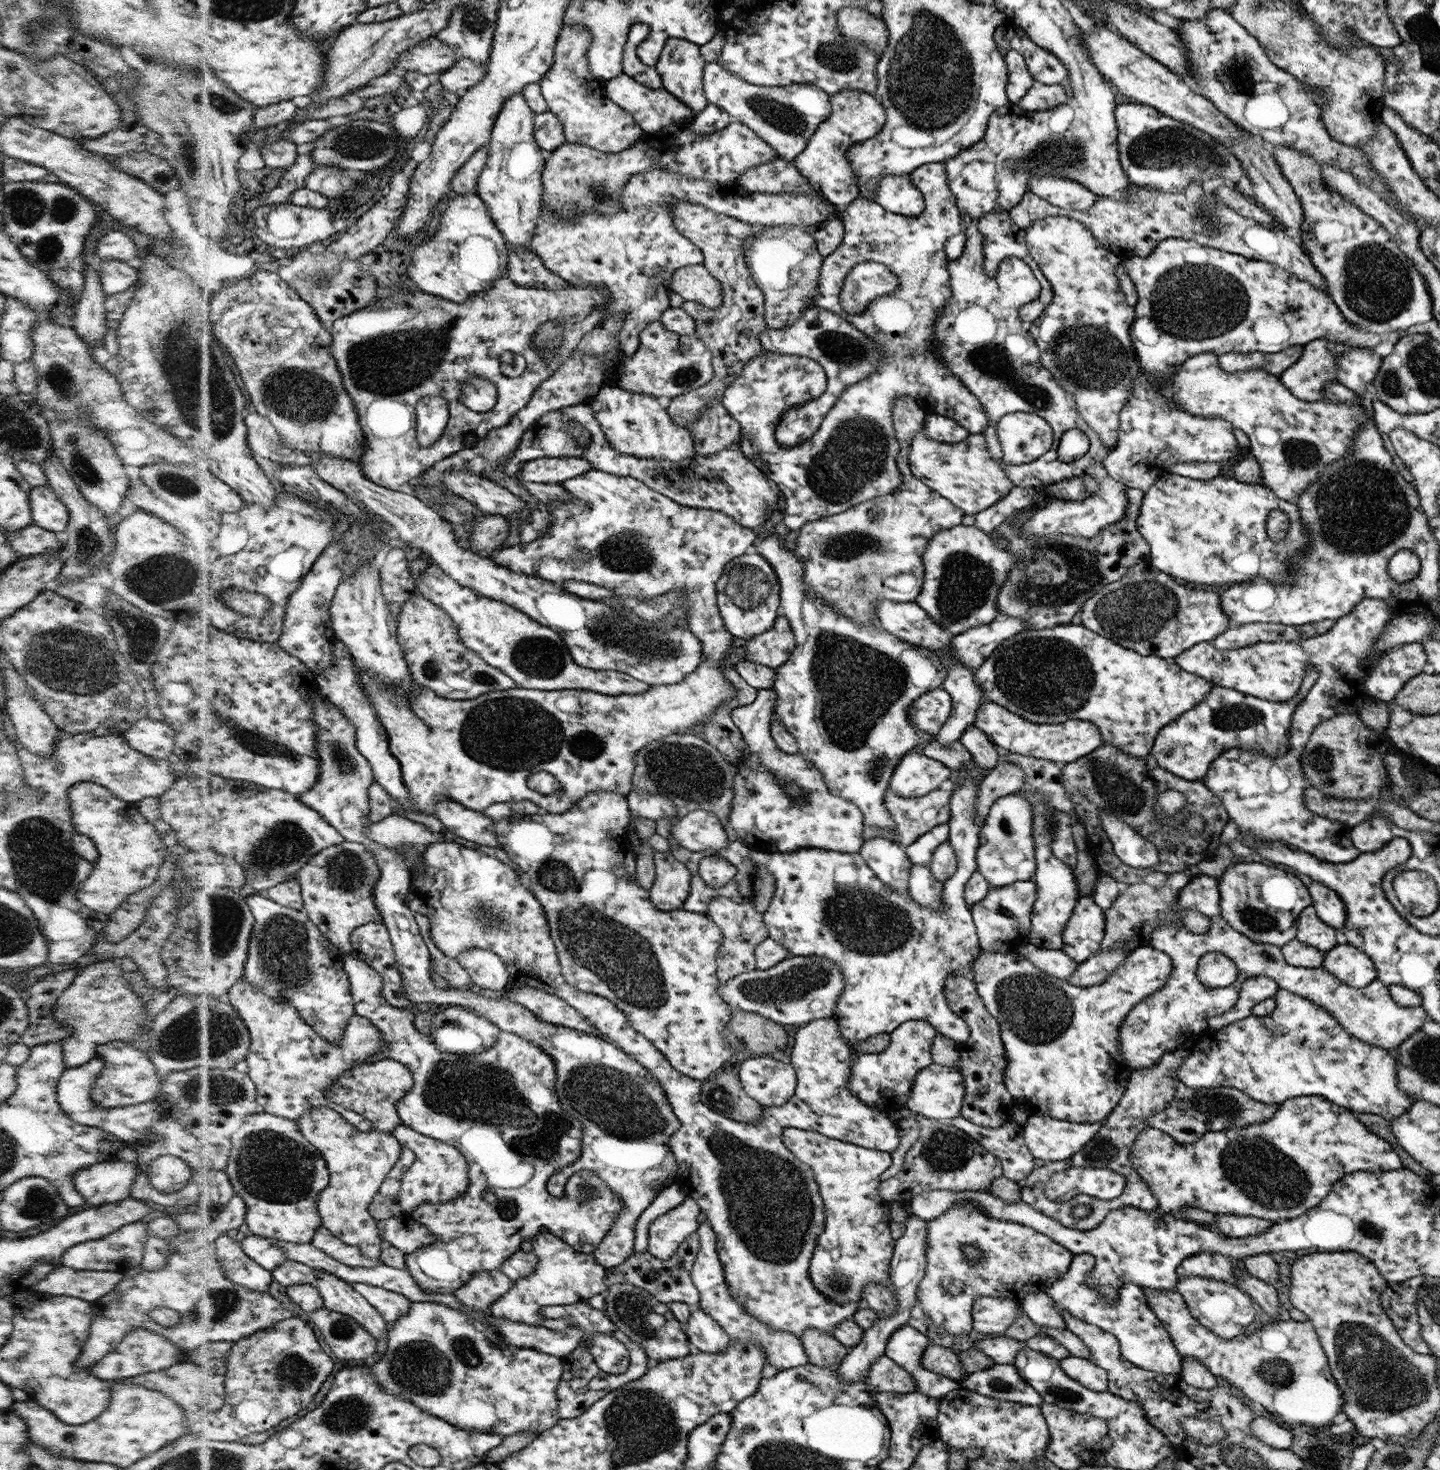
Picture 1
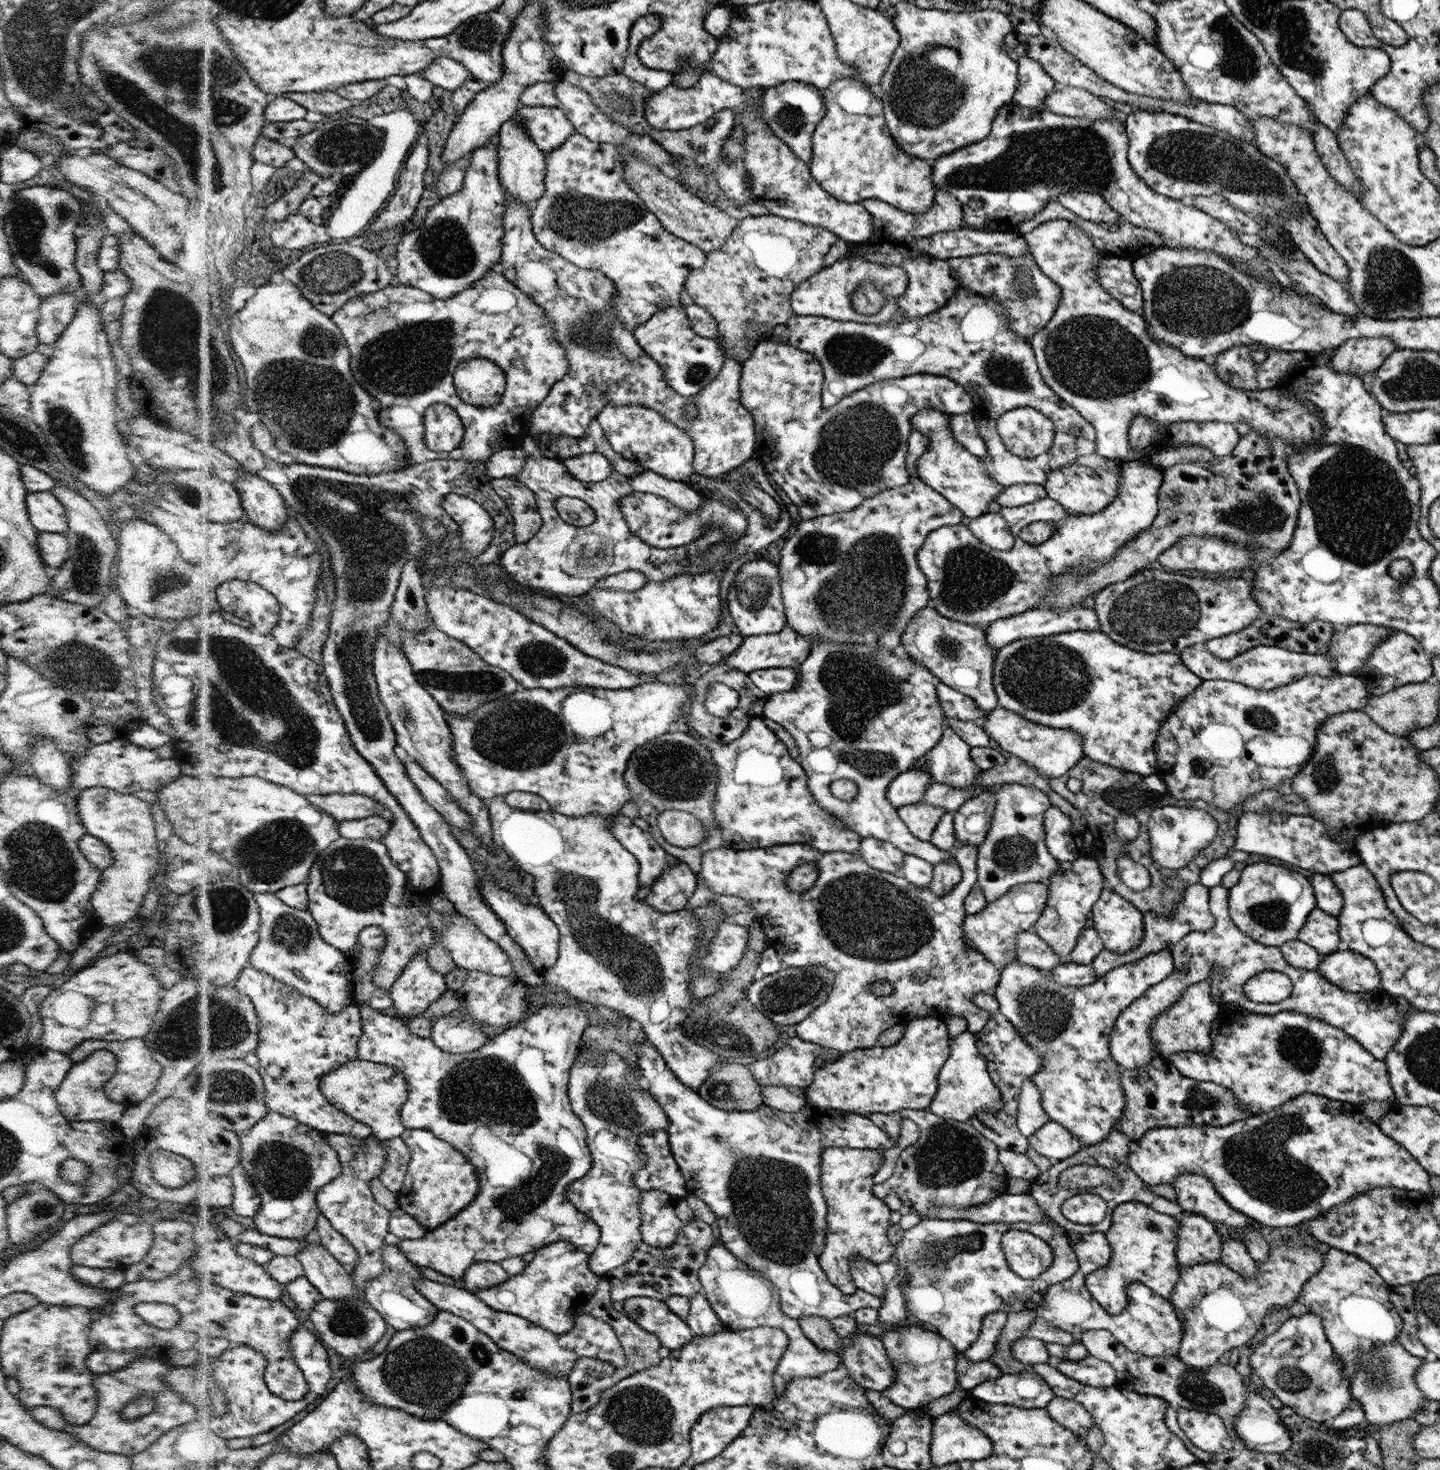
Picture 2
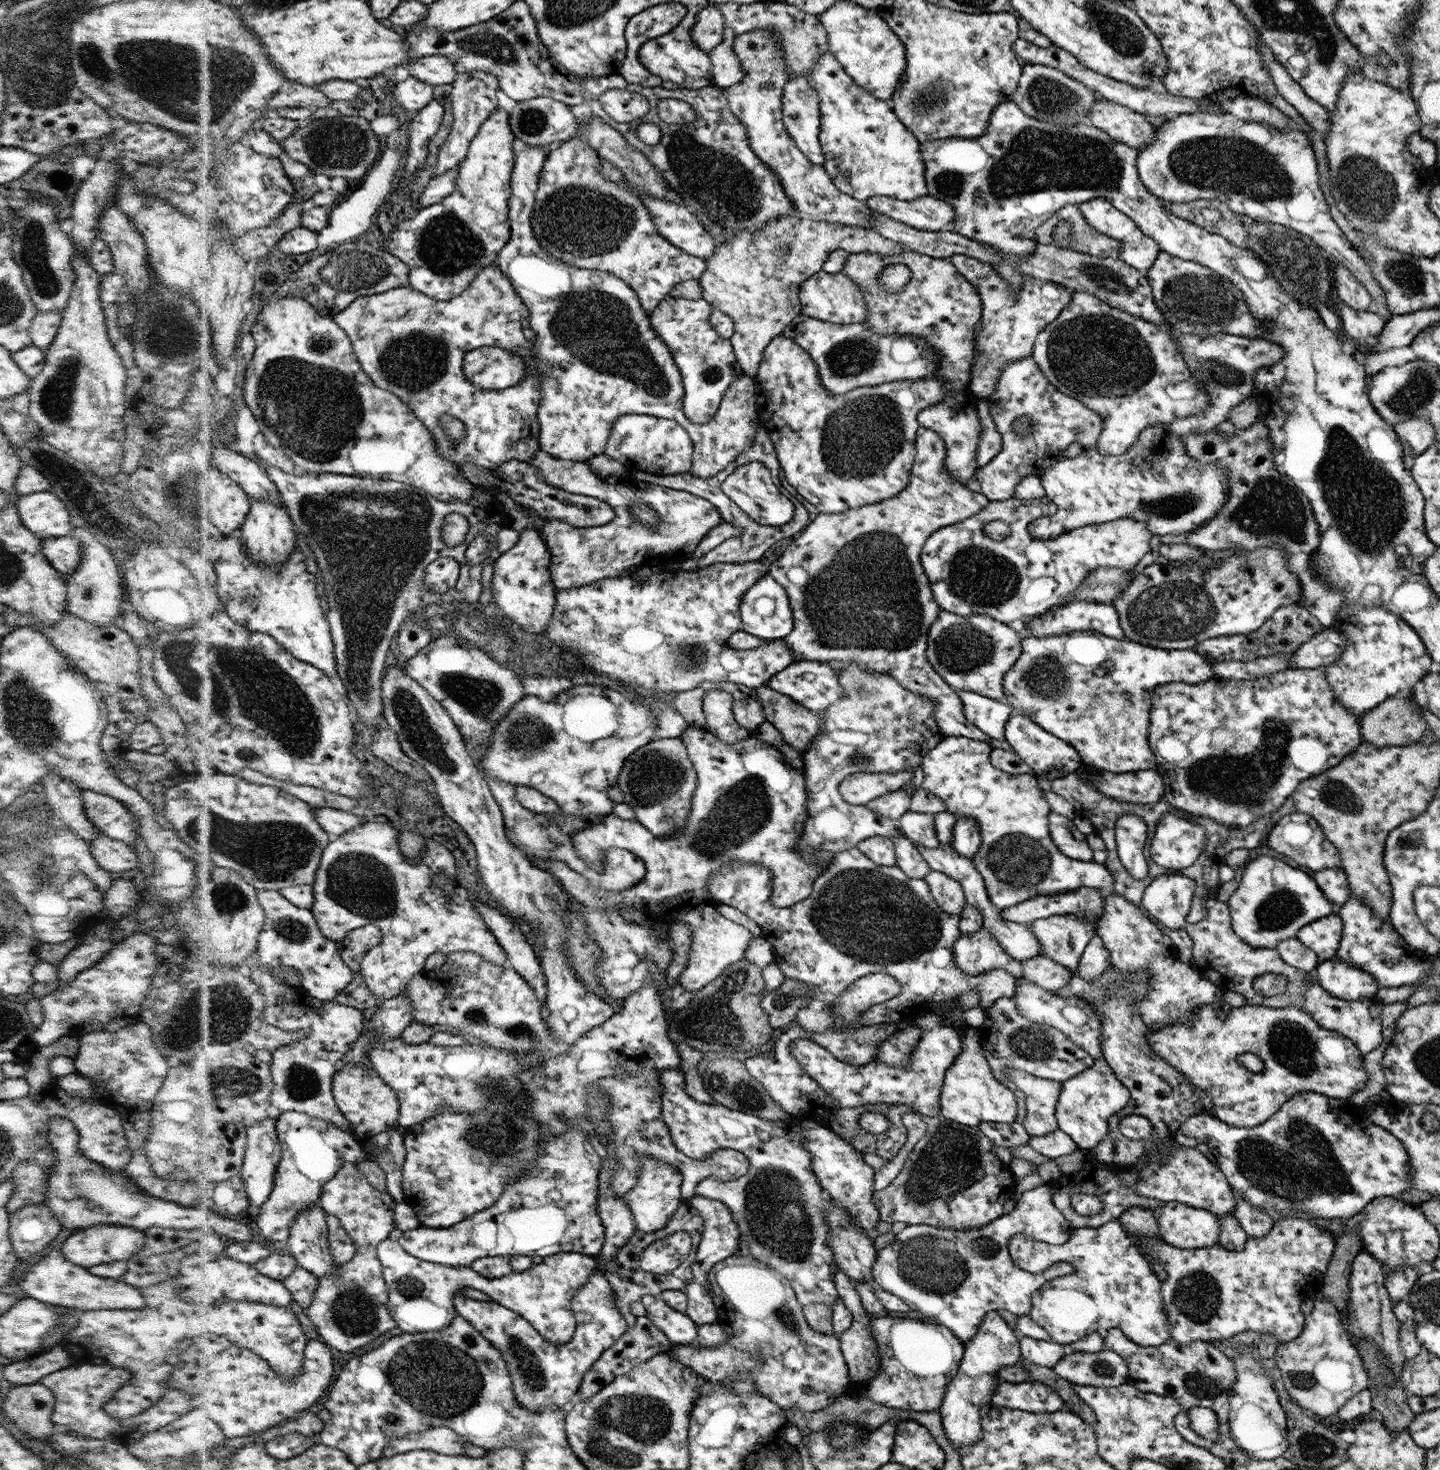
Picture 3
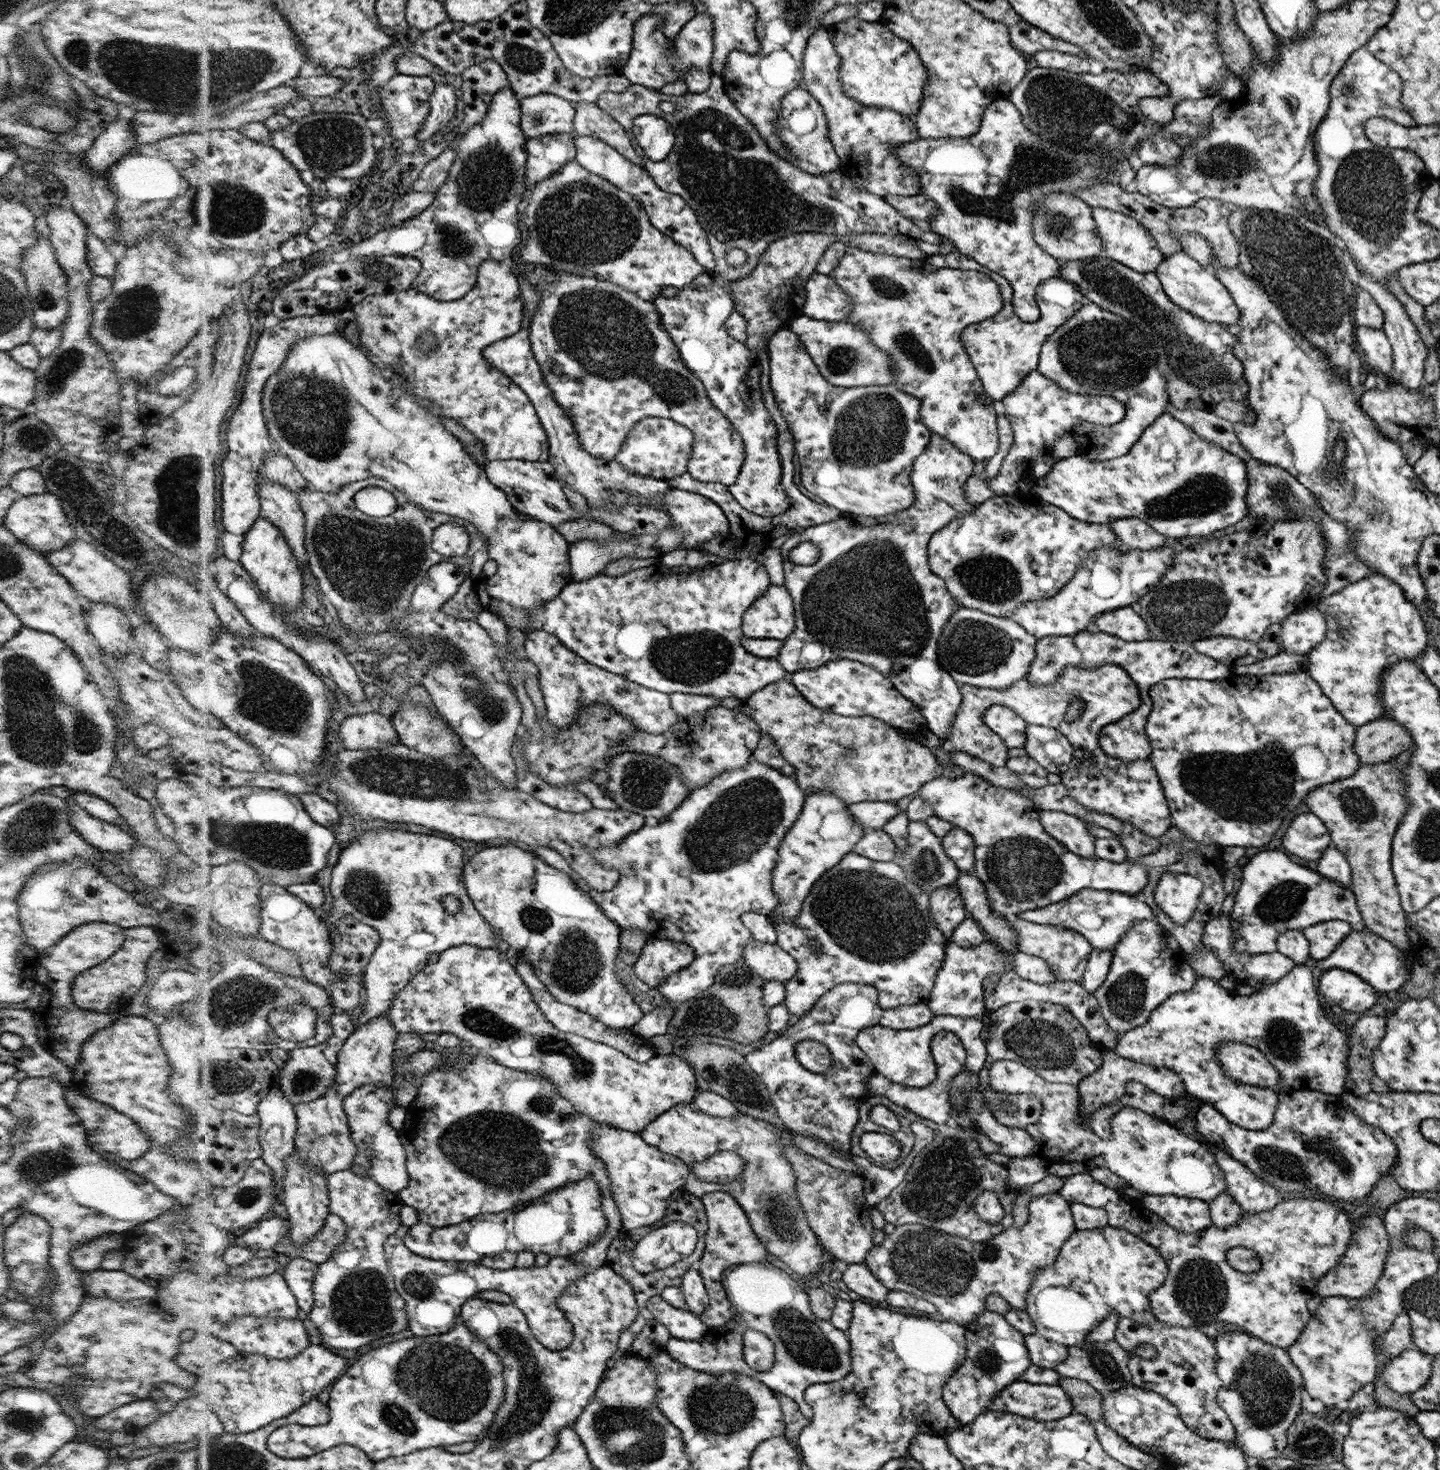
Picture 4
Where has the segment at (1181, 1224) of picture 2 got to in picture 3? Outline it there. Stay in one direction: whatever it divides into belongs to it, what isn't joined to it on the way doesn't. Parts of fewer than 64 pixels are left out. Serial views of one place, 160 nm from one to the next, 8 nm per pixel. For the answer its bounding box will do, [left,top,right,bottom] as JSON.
[1152,1202,1219,1248]

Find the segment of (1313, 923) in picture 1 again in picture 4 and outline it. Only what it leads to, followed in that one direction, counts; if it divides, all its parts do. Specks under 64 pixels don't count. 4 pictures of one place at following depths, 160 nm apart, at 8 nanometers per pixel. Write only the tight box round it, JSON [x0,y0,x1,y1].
[1302,920,1352,963]

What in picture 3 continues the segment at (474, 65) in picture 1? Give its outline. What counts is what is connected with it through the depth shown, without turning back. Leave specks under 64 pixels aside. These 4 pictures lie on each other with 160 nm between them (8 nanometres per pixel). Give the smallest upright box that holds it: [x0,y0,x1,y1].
[404,55,457,87]

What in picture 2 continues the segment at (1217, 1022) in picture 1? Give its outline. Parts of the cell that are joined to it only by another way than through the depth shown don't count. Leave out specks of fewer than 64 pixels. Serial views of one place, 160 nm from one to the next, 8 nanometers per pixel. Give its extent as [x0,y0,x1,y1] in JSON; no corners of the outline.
[1244,971,1293,1002]

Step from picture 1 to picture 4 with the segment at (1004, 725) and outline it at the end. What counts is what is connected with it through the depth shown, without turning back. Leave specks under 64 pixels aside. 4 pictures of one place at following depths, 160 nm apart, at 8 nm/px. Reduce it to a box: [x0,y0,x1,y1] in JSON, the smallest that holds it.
[1027,725,1074,775]

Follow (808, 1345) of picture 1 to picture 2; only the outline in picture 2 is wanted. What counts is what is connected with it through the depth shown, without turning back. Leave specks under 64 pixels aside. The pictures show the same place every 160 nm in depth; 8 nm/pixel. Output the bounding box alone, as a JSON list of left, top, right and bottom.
[799,1316,844,1352]

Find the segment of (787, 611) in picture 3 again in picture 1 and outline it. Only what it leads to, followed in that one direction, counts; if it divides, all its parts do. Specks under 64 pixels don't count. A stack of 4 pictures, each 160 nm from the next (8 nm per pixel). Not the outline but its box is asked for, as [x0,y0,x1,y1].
[717,551,781,641]

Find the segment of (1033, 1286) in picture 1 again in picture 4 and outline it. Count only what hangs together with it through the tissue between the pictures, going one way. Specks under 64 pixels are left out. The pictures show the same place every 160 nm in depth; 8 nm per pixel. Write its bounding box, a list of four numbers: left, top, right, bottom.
[867,1193,1077,1326]

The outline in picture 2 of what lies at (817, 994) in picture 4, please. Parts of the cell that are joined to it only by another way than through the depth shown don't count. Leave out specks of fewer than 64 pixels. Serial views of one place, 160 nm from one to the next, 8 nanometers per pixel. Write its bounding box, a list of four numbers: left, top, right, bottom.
[700,843,1002,1053]

